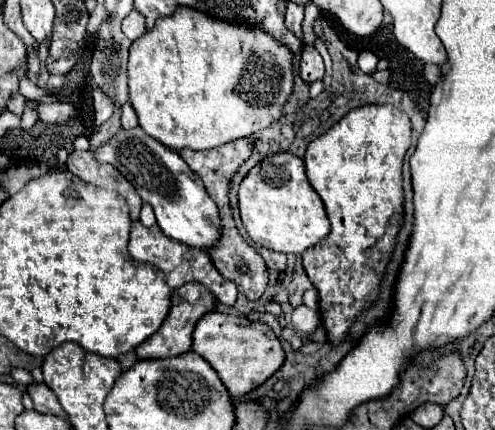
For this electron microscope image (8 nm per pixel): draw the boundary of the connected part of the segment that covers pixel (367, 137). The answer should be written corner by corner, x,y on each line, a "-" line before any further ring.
370,104
350,110
326,134
310,142
306,150
304,164
306,164
308,180
312,188
320,194
328,212
328,220
332,224
330,234
302,254
304,270
318,290
318,314
324,324
326,336
332,344
332,350
320,360
316,368
316,378
322,378
324,374
332,372
340,364
340,360
356,346
356,342
352,342
350,338
350,326
354,324
354,318
378,298
372,294
376,292
376,288
380,290
382,276
386,274
386,266
394,252
396,236
404,222
402,162
410,148
410,134
412,134
410,120
402,110
390,104
382,104
382,106

